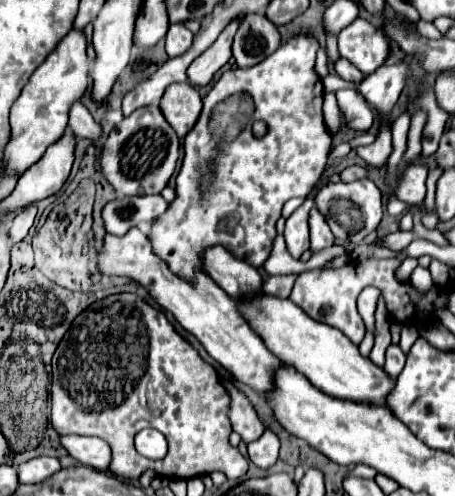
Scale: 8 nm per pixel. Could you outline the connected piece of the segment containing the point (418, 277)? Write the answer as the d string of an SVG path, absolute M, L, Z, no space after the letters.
M417 266L413 272L411 272L411 284L417 288L417 290L429 290L431 286L433 286L433 278L431 278L431 274L429 274L429 270L427 268L423 268L423 266Z

